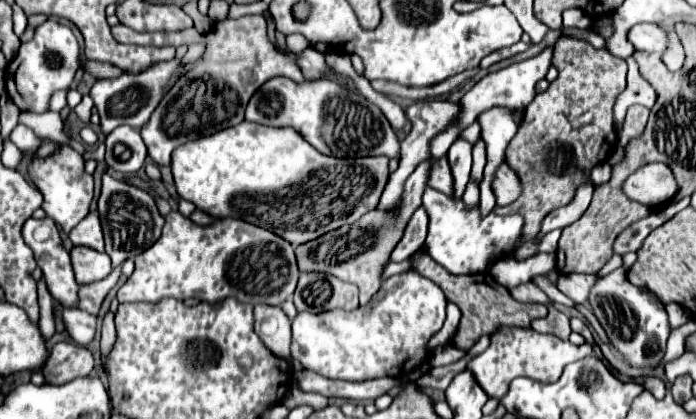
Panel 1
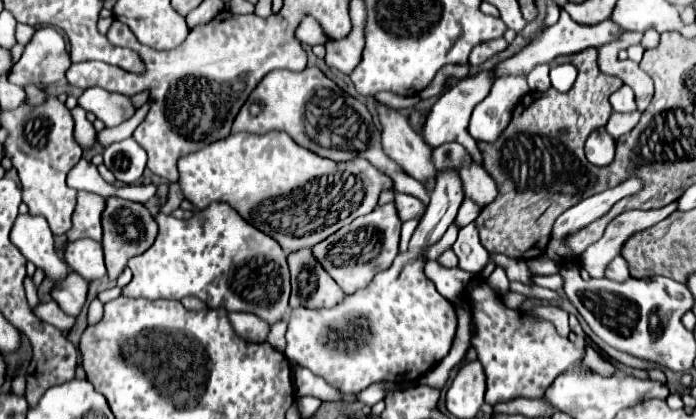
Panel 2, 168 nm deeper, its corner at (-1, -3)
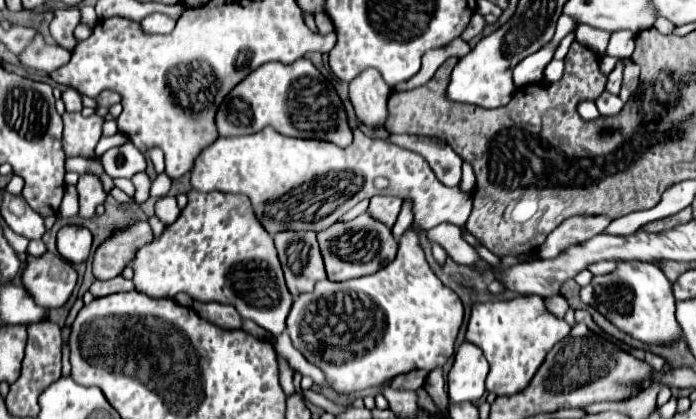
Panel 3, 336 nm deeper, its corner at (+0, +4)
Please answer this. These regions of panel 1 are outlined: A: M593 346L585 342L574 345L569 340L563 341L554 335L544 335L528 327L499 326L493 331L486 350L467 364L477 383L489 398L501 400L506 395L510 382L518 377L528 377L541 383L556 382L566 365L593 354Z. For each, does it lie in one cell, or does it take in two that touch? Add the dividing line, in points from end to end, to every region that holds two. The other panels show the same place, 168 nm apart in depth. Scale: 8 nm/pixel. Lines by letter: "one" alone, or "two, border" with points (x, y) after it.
A: one

